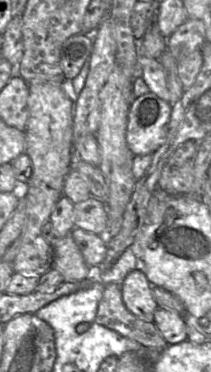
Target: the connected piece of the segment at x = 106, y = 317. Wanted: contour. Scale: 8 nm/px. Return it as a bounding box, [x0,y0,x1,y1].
[96,283,169,351]

